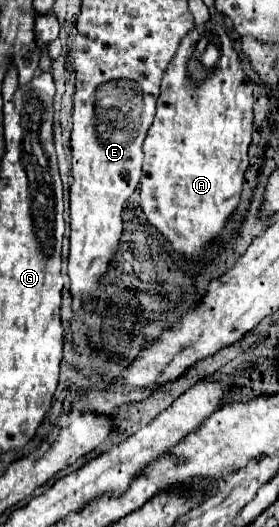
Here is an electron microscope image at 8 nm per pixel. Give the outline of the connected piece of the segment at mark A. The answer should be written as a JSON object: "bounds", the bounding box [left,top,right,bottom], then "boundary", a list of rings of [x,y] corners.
{"bounds":[141,18,253,260],"boundary":[[[213,18],[203,26],[195,26],[181,40],[171,58],[157,98],[157,114],[143,142],[143,176],[141,176],[141,208],[147,220],[165,236],[175,252],[195,260],[225,226],[227,218],[239,204],[243,176],[247,170],[247,148],[253,128],[253,82],[249,80],[233,42]]]}

